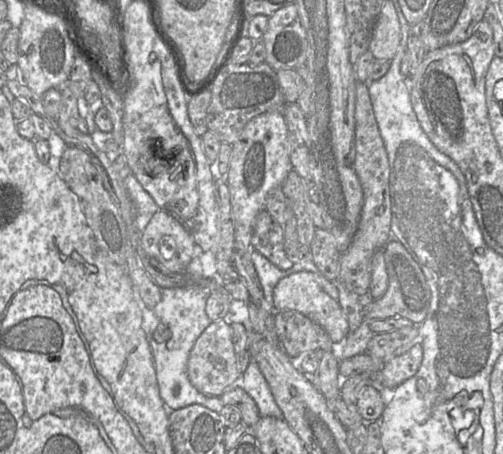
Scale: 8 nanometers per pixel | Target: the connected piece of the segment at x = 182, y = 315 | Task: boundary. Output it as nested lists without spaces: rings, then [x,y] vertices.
[[[211,250],[204,251],[200,255],[194,256],[185,269],[185,273],[192,279],[192,282],[182,287],[162,289],[161,299],[153,308],[154,316],[150,329],[147,332],[147,340],[153,355],[159,394],[169,411],[198,404],[219,413],[221,409],[225,407],[220,397],[205,395],[199,392],[191,384],[187,375],[187,364],[193,345],[204,329],[212,322],[205,312],[206,301],[213,288],[222,287],[215,286],[216,264],[216,254]]]

